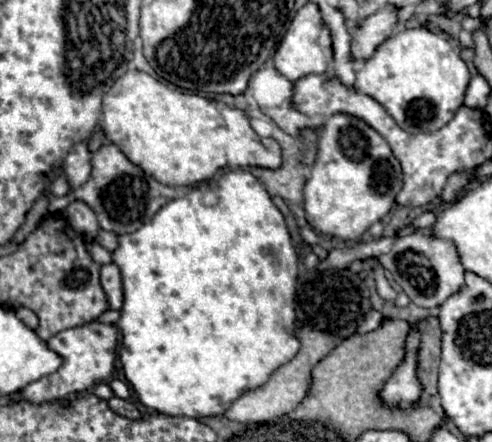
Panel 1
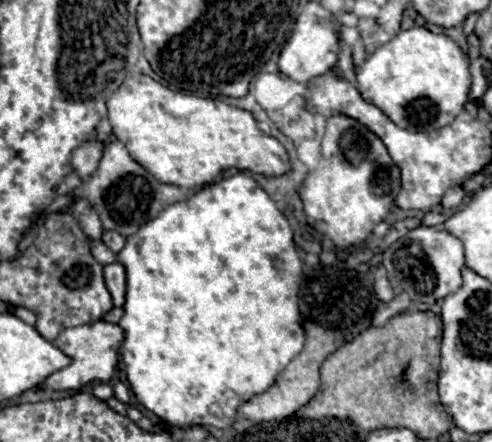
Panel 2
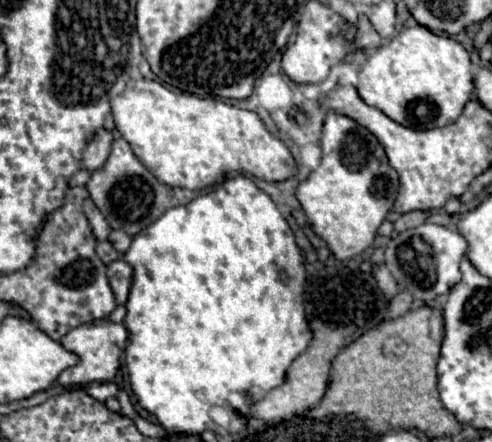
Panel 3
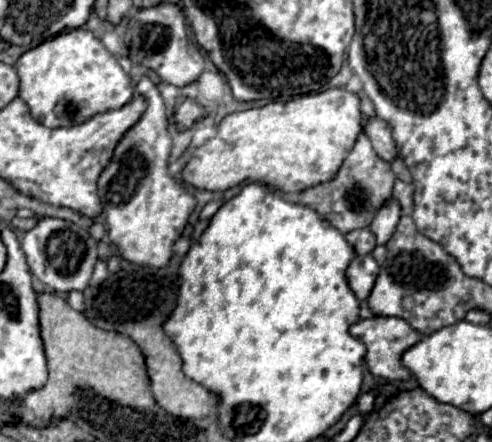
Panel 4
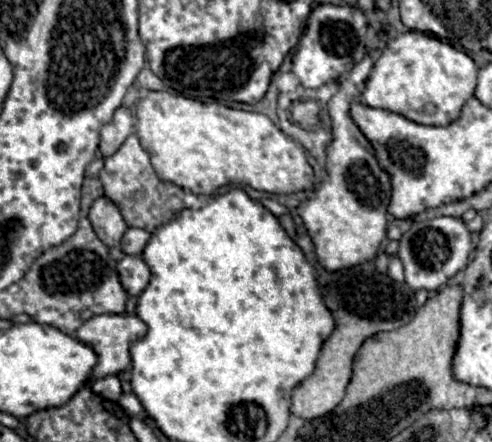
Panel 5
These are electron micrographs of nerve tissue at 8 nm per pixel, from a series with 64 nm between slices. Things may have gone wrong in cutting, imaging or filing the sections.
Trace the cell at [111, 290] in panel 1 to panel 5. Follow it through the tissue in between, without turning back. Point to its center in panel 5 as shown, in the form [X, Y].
[134, 273]

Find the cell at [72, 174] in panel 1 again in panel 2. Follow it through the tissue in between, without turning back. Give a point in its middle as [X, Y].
[86, 159]

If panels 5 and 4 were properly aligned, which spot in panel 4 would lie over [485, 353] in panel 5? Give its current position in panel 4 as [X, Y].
[6, 353]

